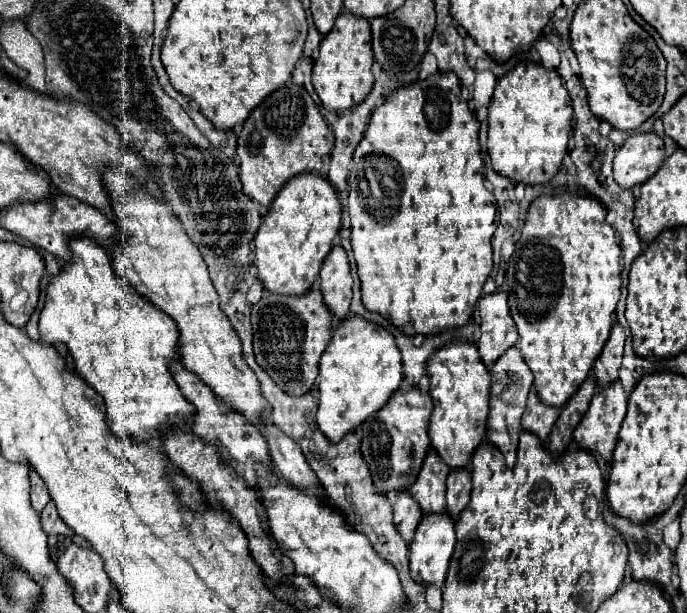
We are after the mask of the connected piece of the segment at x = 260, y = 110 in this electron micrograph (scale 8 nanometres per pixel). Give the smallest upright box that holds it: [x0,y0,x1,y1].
[238,86,334,206]

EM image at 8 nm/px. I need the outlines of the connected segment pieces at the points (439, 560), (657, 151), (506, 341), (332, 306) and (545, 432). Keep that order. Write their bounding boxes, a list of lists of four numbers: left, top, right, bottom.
[[410,516,456,586],[614,132,664,188],[476,292,518,368],[320,246,352,320],[522,392,562,442]]

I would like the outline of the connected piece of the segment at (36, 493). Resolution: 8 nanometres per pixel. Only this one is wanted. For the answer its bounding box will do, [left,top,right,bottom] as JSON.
[29,470,50,512]

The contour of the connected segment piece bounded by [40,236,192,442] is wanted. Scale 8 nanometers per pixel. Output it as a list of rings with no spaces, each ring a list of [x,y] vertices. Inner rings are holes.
[[[76,236],[68,242],[70,260],[62,264],[60,272],[50,278],[46,288],[46,302],[40,314],[40,340],[48,344],[64,342],[74,358],[76,372],[104,398],[108,426],[118,436],[148,442],[158,436],[158,426],[162,424],[188,424],[192,416],[192,404],[182,396],[178,384],[174,382],[168,364],[180,360],[178,356],[178,328],[176,322],[148,304],[144,296],[128,284],[126,276],[120,276],[104,252],[104,248],[84,236]]]

